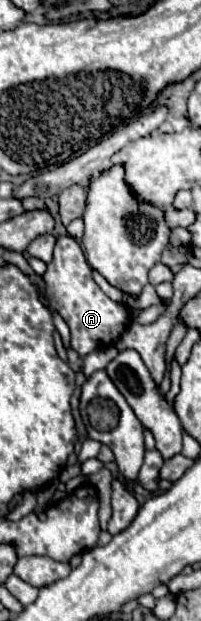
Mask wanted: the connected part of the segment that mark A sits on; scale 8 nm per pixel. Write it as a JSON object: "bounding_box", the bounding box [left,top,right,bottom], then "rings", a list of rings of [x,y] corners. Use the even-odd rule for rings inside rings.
{"bounding_box":[46,237,130,357],"rings":[[[60,237],[54,247],[54,257],[48,263],[46,273],[46,295],[52,309],[60,313],[72,333],[72,349],[84,357],[96,349],[112,347],[118,343],[120,335],[128,329],[130,311],[126,305],[112,301],[92,279],[92,267],[88,265],[80,245],[72,237]]]}

